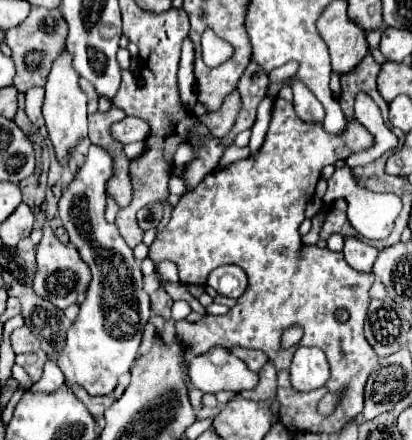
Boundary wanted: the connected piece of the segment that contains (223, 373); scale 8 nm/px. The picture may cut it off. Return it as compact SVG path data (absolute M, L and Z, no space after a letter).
M210 348L206 354L194 356L188 362L188 376L190 382L202 390L202 392L222 392L222 390L232 390L232 392L242 392L242 390L252 390L258 384L258 374L252 372L240 358L232 356L226 348Z

